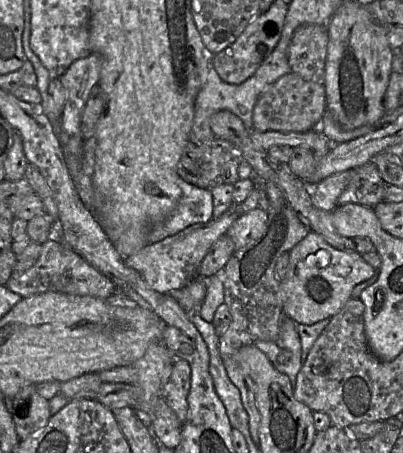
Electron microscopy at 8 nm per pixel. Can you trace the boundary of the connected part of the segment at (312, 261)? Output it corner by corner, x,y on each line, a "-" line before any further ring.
310,232
289,254
289,270
281,282
283,310
299,324
313,325
337,315
352,298
353,289
375,273
360,253
339,250
314,232

